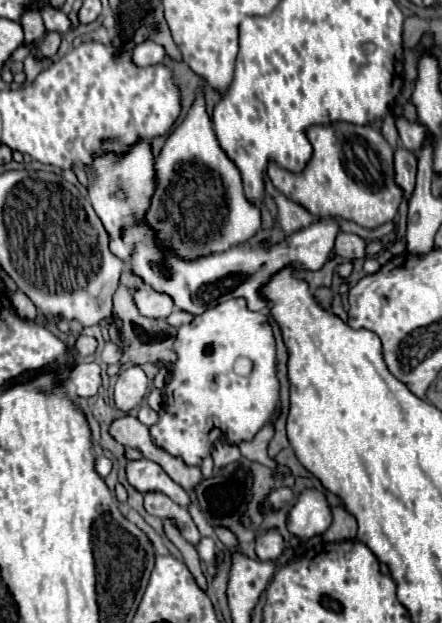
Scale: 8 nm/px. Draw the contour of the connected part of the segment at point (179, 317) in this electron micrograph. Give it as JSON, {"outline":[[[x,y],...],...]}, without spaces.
{"outline":[[[172,310],[172,314],[166,318],[166,322],[170,324],[170,326],[174,326],[174,328],[178,328],[178,326],[182,326],[182,324],[186,324],[186,322],[192,322],[192,314],[186,314],[186,312],[182,312],[182,310]]]}

